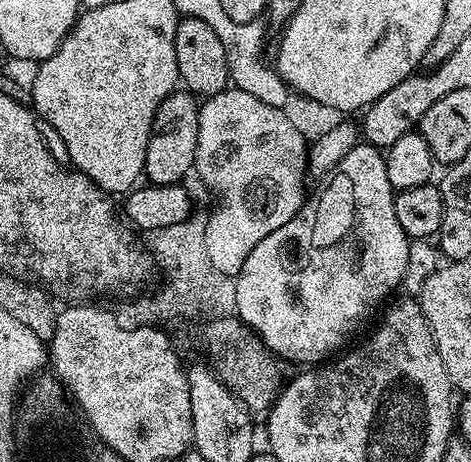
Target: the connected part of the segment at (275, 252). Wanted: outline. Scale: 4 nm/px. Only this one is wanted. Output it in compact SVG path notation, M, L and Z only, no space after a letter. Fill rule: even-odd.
M358 144L351 148L318 186L313 219L292 218L283 228L275 228L273 237L259 240L235 279L236 317L261 338L270 353L289 364L321 364L336 355L361 322L376 315L394 297L393 289L400 287L403 272L407 272L411 239L395 220L395 191L387 180L385 155L378 147Z

